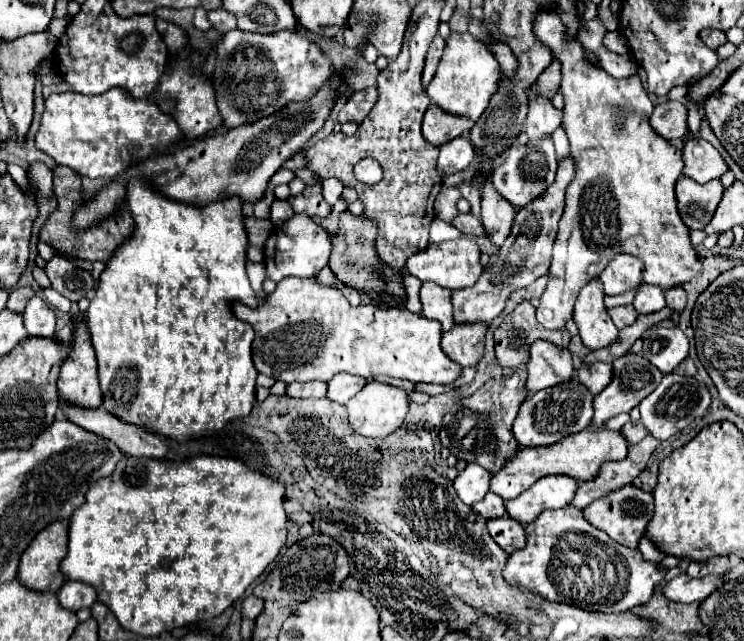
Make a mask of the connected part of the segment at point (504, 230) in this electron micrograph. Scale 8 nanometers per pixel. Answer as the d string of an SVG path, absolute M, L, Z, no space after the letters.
M488 184L482 192L482 224L488 232L488 238L492 244L502 246L506 238L510 236L512 222L516 216L516 208L508 204L494 188Z

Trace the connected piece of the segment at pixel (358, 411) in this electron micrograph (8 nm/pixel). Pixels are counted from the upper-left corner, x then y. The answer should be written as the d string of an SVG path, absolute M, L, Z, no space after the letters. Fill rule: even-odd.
M368 382L348 404L348 420L354 432L370 438L386 438L402 426L408 414L408 394L384 382Z

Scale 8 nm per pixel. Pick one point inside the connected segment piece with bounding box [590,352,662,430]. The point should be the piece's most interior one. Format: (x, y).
(633, 378)

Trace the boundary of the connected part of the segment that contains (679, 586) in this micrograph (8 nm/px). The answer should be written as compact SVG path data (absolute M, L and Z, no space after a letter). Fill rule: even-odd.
M678 574L662 586L662 594L668 600L682 602L682 604L700 602L718 588L718 582L720 582L720 578L712 578L712 576L696 580L696 578L690 578L688 574Z

